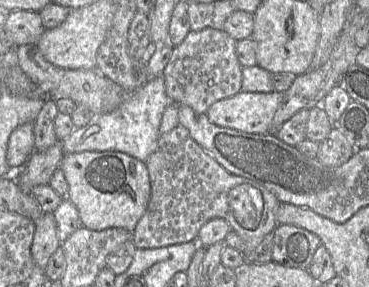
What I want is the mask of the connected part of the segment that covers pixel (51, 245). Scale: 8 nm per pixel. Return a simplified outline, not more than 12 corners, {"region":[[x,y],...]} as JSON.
{"region":[[53,213],[36,221],[31,256],[44,270],[61,245]]}

